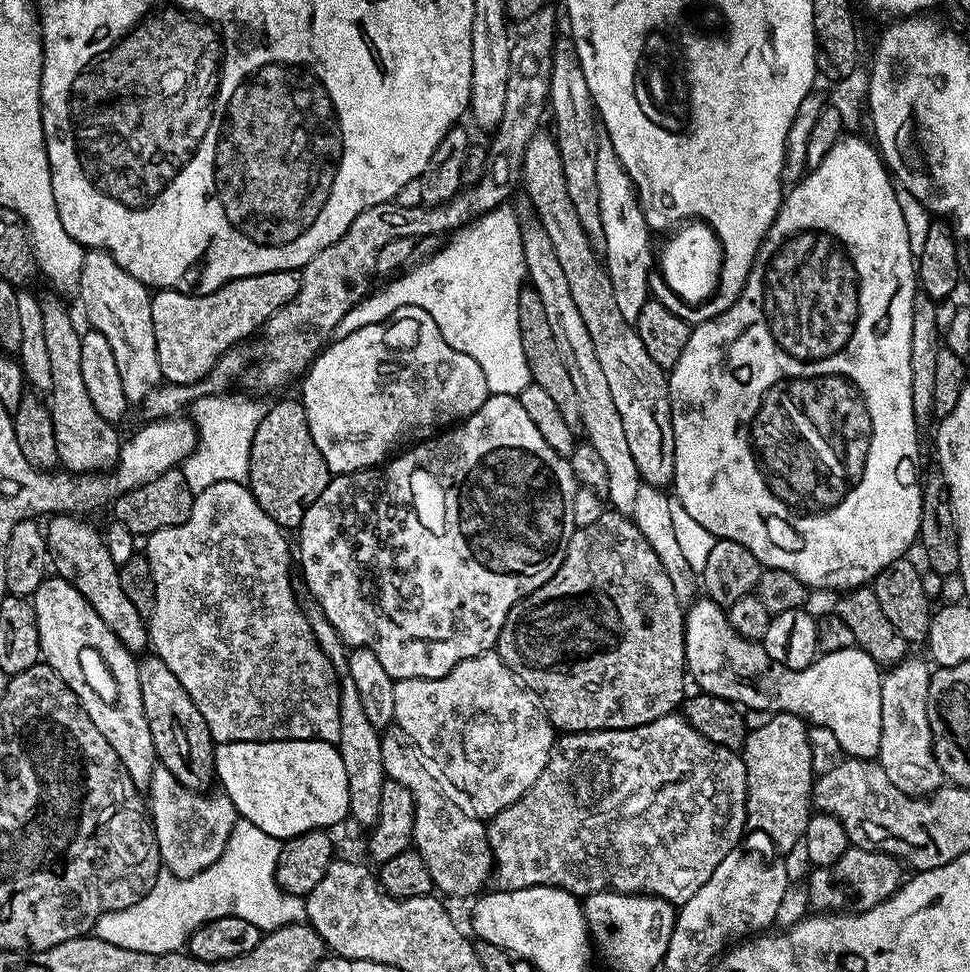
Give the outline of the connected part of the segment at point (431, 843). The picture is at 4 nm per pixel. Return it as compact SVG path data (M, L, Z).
M395 726L385 727L382 740L387 745L384 749L384 770L387 779L399 780L401 784L405 784L414 798L412 844L426 862L433 885L437 889L441 888L445 897L475 897L485 887L483 884L487 880L489 883L494 872L485 821L475 820L457 801L460 799L457 789L451 787L439 772L430 770L423 759L412 755L413 757L406 757L400 764L400 748L396 744L408 740L406 730Z

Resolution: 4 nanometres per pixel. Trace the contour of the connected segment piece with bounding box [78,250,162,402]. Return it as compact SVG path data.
M88 250L84 254L84 265L80 271L80 304L90 328L107 339L114 354L114 363L128 402L139 402L150 394L150 390L162 383L158 366L158 346L154 342L154 318L150 314L152 292L148 285L138 282L109 252Z

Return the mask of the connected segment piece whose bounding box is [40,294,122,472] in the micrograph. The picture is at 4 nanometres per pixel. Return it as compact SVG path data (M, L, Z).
M51 295L43 297L40 300L40 306L42 308L42 326L46 329L46 347L50 358L50 382L52 383L50 407L54 422L54 438L58 442L58 458L60 464L69 472L106 472L116 467L116 461L120 458L122 436L116 433L117 425L102 418L101 414L95 410L93 403L90 402L90 397L86 392L85 379L82 378L81 329L76 329L71 314L60 301L63 299L59 295Z

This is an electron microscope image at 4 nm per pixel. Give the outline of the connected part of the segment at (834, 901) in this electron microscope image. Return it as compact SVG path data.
M851 846L834 862L825 868L813 867L808 876L808 903L817 913L865 912L889 900L906 879L906 868L895 856L880 852L876 848L853 848Z

